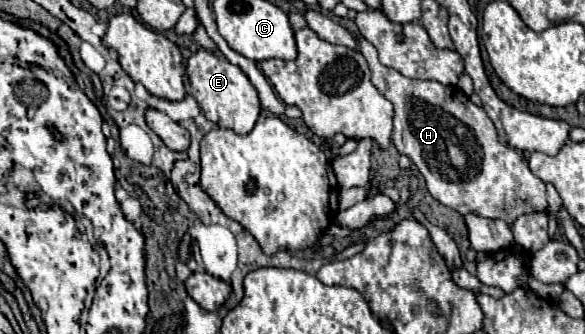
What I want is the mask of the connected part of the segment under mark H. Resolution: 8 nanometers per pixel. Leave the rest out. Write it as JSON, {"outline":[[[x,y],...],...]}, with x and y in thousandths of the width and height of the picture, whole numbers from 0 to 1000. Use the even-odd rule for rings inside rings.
{"outline":[[[619,114],[619,120],[612,120],[612,132],[615,132],[612,144],[615,144],[619,168],[626,174],[626,186],[632,198],[636,251],[656,293],[663,293],[674,311],[670,431],[677,437],[677,449],[684,461],[694,461],[711,491],[711,503],[718,509],[718,521],[728,539],[732,575],[749,605],[786,635],[790,647],[817,641],[824,653],[838,653],[838,659],[862,659],[872,683],[875,683],[875,659],[882,659],[882,647],[892,647],[903,635],[940,641],[930,545],[906,515],[903,479],[896,473],[892,455],[855,425],[841,359],[831,347],[831,335],[821,317],[807,311],[803,293],[790,269],[783,269],[779,257],[756,257],[742,240],[694,234],[680,210],[650,192],[646,156],[636,132],[629,132],[629,120]]]}

